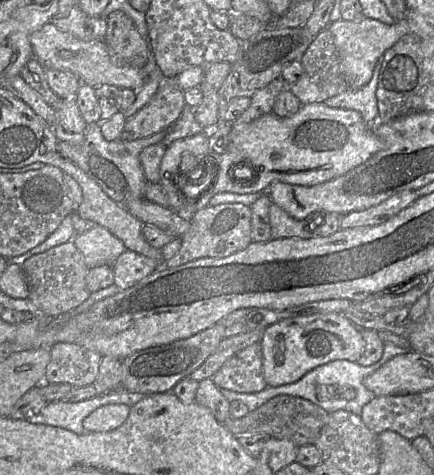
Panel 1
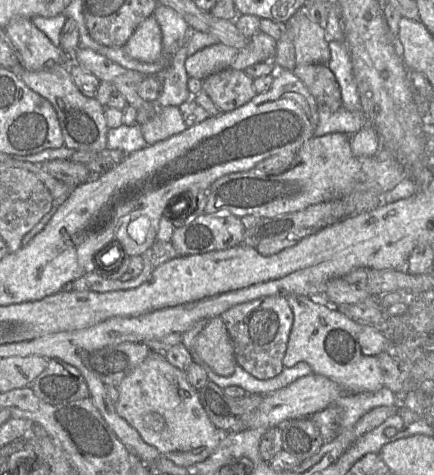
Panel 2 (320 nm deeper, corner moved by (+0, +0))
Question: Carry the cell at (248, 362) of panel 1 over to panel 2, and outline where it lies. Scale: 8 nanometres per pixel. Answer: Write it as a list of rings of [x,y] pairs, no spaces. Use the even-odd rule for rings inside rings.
[[[266,296],[237,304],[220,316],[233,343],[238,366],[260,380],[274,378],[282,372],[282,361],[293,325],[293,312],[286,296]]]

